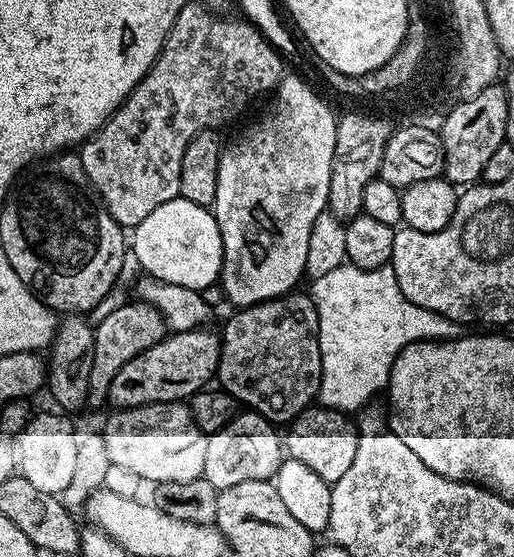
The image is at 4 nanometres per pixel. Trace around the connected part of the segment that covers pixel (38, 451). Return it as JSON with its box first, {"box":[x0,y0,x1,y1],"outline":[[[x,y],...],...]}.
{"box":[16,412,79,496],"outline":[[[59,412],[40,413],[31,416],[28,425],[16,441],[17,466],[19,474],[28,479],[38,491],[52,496],[72,483],[77,461],[79,436],[74,433],[73,425]]]}

